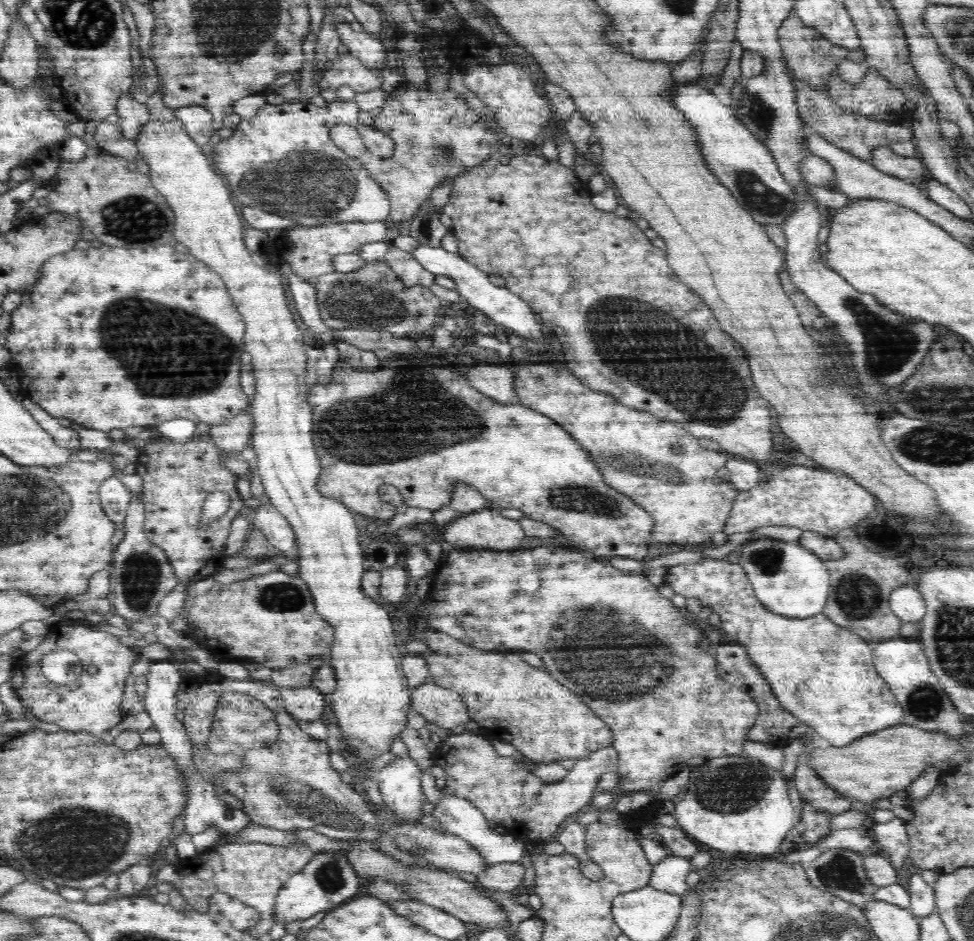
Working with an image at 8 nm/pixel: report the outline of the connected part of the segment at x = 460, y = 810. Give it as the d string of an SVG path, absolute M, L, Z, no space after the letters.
M431 768L423 772L421 784L425 792L424 797L427 812L436 819L438 824L444 827L444 830L463 838L473 847L476 847L480 855L484 857L484 861L490 865L500 862L520 862L520 859L524 856L524 852L527 851L522 839L516 838L516 836L508 832L496 833L492 829L492 824L488 823L472 803L467 802L466 799L450 799L449 802L442 803L442 806L439 807L438 803L434 803L438 801L438 788L436 788L436 779L432 776Z

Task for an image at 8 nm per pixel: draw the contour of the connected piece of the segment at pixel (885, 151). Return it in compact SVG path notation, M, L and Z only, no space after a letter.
M889 147L876 148L870 162L880 171L909 181L918 181L926 174L925 164L918 155L902 157L894 153Z

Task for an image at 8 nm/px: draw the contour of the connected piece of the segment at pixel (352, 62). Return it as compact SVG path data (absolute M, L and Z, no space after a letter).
M349 52L331 60L330 68L321 74L317 86L320 92L337 91L340 86L350 86L354 92L360 94L360 92L381 88L381 76L381 68L367 68L361 60Z

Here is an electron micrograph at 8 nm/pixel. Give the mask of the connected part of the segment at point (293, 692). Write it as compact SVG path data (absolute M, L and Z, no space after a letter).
M312 686L280 688L284 709L294 720L314 721L325 714L327 699Z

